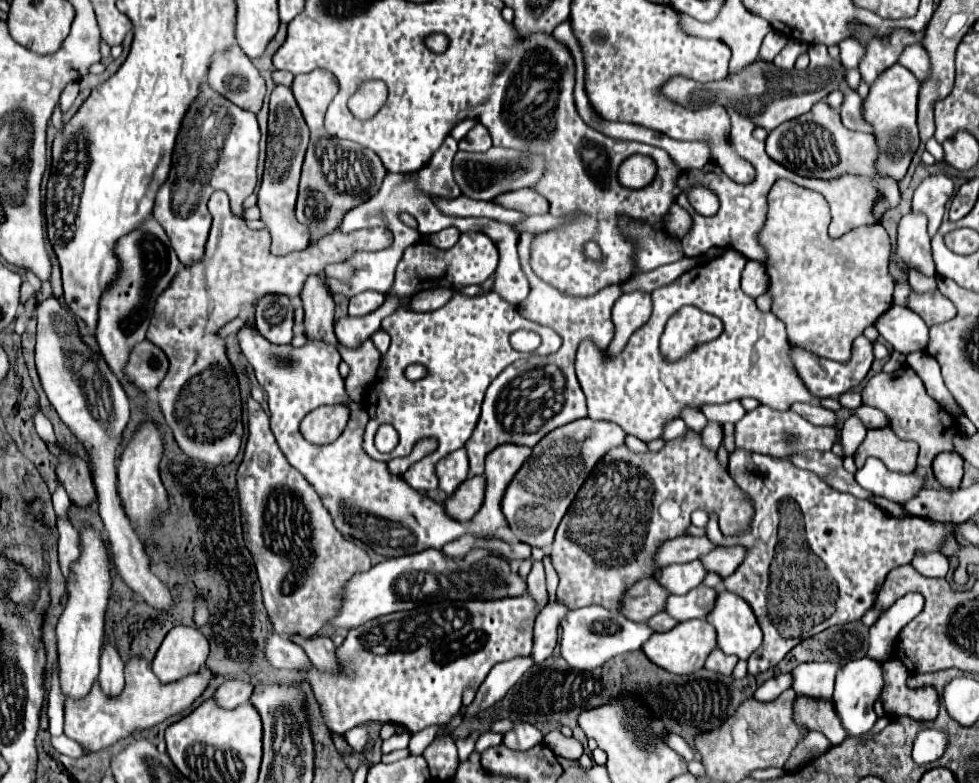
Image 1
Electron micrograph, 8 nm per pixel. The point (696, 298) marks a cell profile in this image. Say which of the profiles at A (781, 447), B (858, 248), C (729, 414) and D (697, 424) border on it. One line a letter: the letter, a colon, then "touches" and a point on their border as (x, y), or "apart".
A: touches (773, 408)
B: touches (784, 324)
C: touches (719, 403)
D: touches (689, 409)

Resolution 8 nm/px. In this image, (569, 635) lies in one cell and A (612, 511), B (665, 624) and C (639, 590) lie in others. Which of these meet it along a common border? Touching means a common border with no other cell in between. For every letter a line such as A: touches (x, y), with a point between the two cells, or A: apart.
A: touches (597, 605)
B: touches (651, 627)
C: touches (632, 619)

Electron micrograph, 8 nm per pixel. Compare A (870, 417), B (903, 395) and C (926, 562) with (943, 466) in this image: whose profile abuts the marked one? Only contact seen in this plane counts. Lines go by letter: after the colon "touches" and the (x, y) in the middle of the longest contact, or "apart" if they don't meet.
A: apart
B: touches (940, 453)
C: apart

